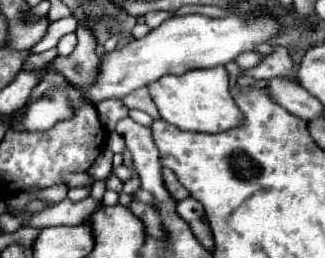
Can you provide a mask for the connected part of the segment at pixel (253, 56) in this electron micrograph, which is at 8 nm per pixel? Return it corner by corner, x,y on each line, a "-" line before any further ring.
244,52
240,54
234,62
236,62
242,70
246,70
246,68
256,66
256,64
260,62
260,58
262,58
262,54
256,54
256,52

